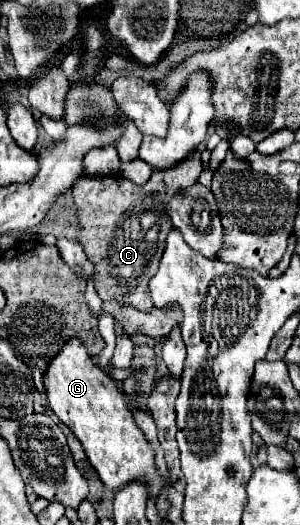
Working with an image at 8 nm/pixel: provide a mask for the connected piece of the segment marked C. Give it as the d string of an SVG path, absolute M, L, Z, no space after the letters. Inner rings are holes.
M194 152L186 162L180 162L178 166L172 166L168 170L154 170L150 180L144 186L136 186L130 180L122 178L120 174L108 174L100 178L80 178L78 184L72 188L76 216L80 234L78 240L84 246L84 252L88 260L94 264L94 286L96 294L102 302L116 300L124 306L132 306L136 310L148 312L152 310L150 294L146 294L146 284L158 270L158 262L162 258L162 250L166 246L166 234L174 230L174 224L170 222L170 216L162 216L162 208L174 198L174 194L184 194L190 186L198 182L198 176L202 174L202 160L200 154Z

